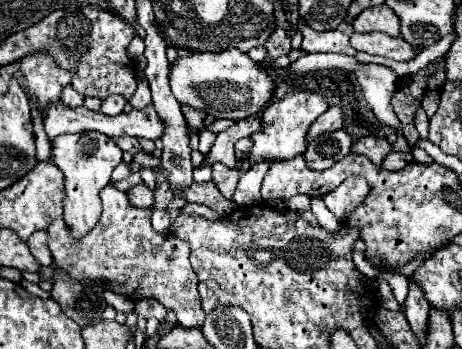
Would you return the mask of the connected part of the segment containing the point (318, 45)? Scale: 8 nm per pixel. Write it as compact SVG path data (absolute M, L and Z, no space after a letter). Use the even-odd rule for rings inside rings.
M299 24L299 30L303 34L301 50L305 52L341 52L341 54L354 56L355 48L349 46L349 36L333 30L333 32L315 32L313 28L307 28L307 24Z

